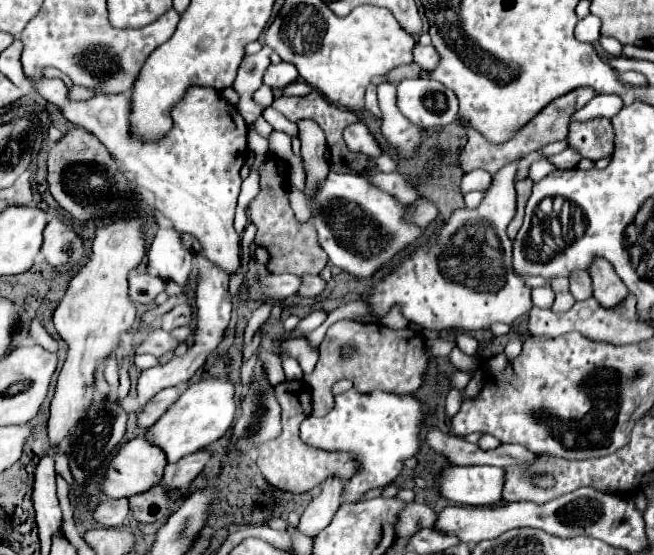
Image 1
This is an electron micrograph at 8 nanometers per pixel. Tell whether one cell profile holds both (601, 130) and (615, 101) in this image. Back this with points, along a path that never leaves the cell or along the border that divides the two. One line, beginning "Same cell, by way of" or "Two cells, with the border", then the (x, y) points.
Two cells, with the border (569, 122), (584, 123), (585, 121), (590, 121), (591, 119), (596, 119), (599, 117), (610, 118)

